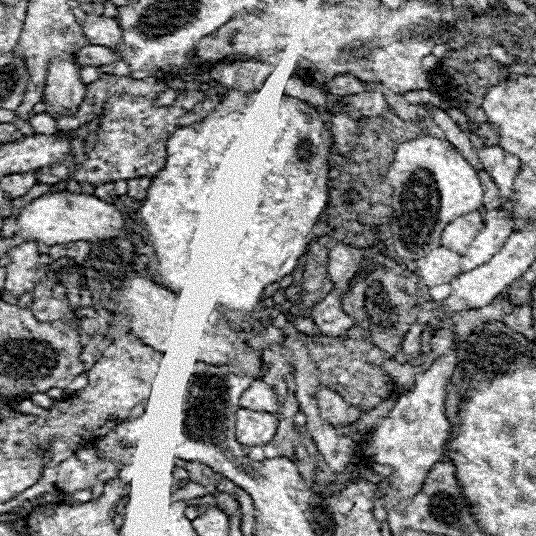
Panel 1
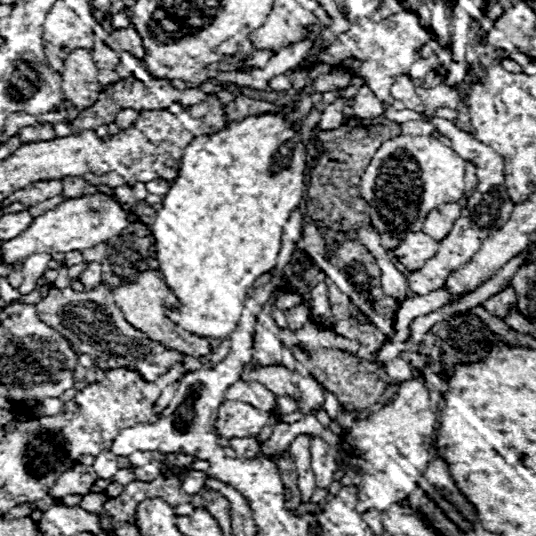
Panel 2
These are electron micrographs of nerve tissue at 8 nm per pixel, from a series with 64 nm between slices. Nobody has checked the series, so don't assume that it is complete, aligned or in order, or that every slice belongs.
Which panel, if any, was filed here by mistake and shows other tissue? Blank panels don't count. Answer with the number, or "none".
none

